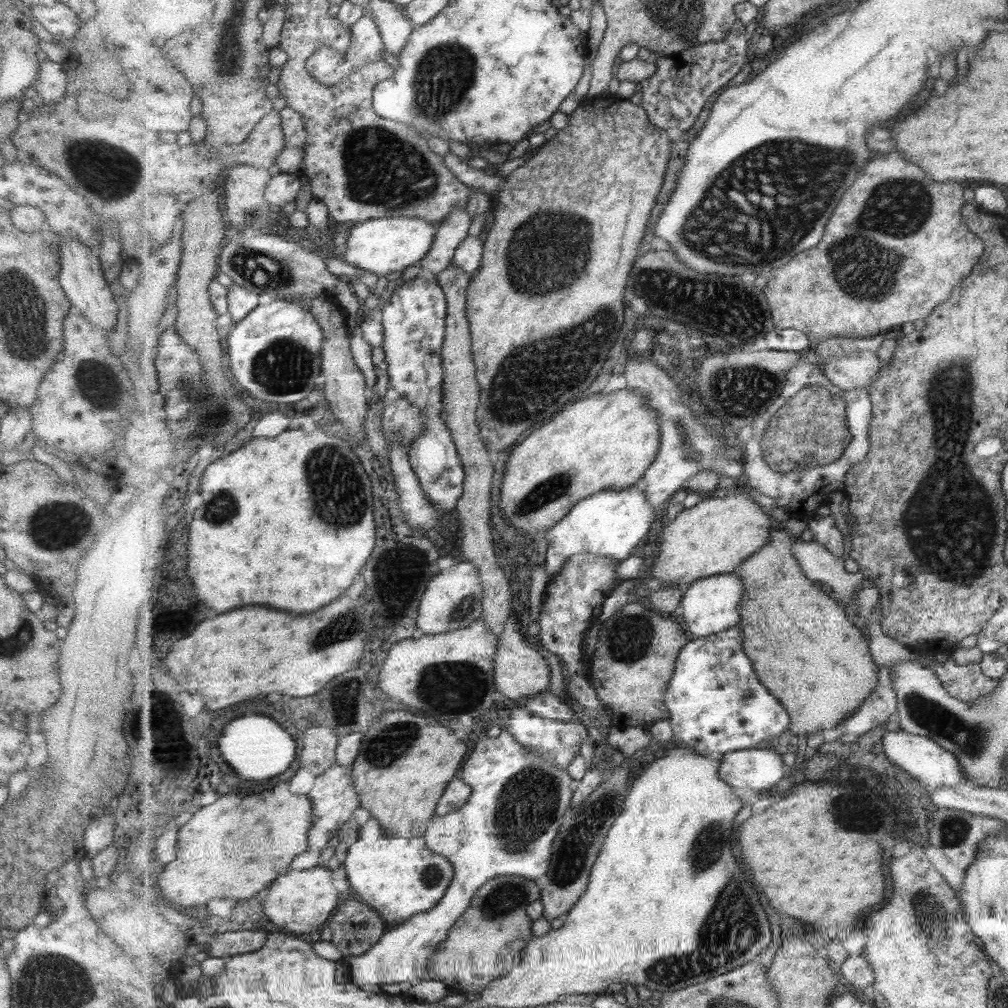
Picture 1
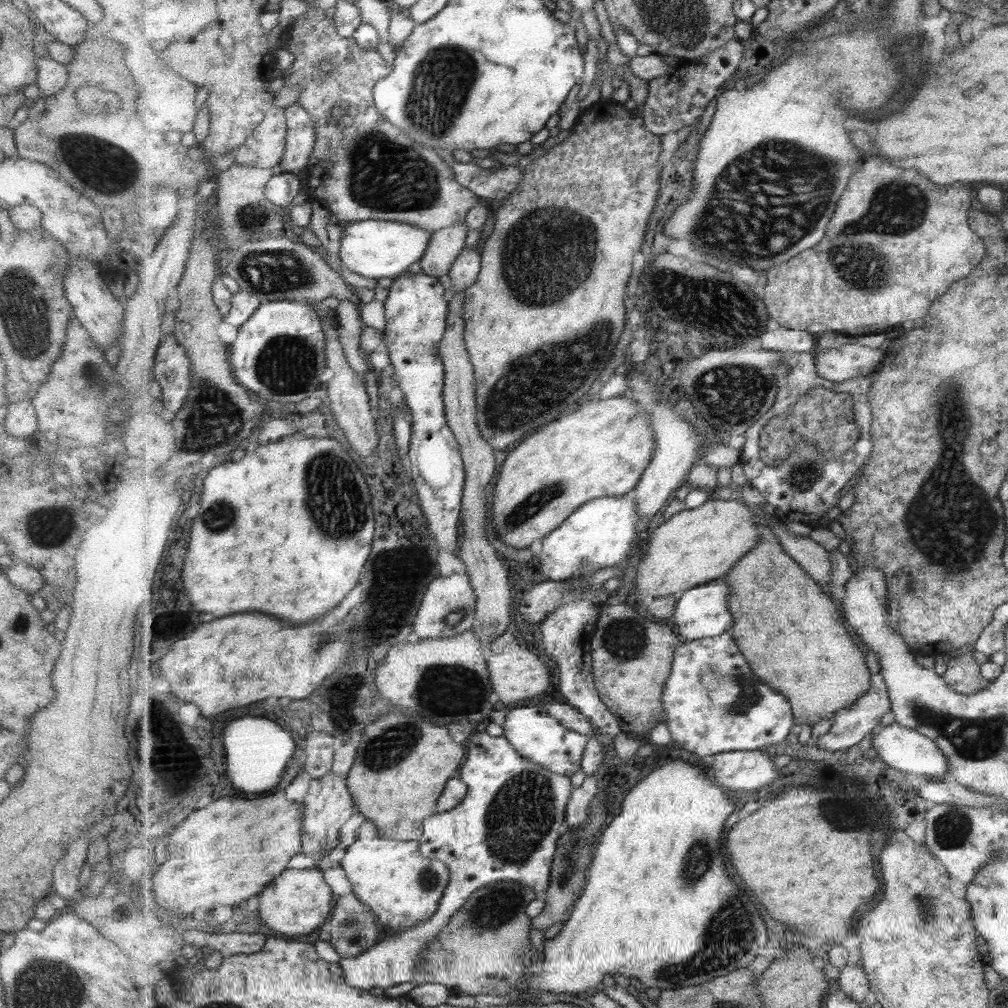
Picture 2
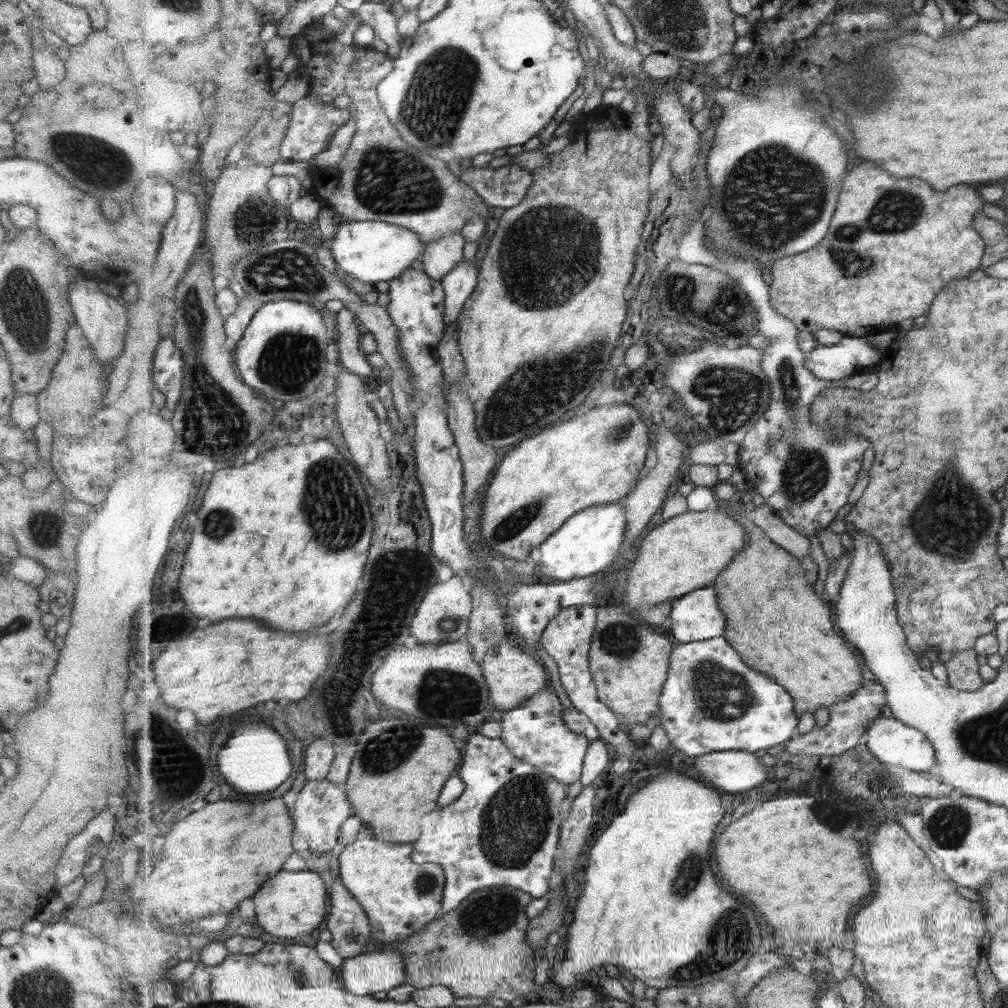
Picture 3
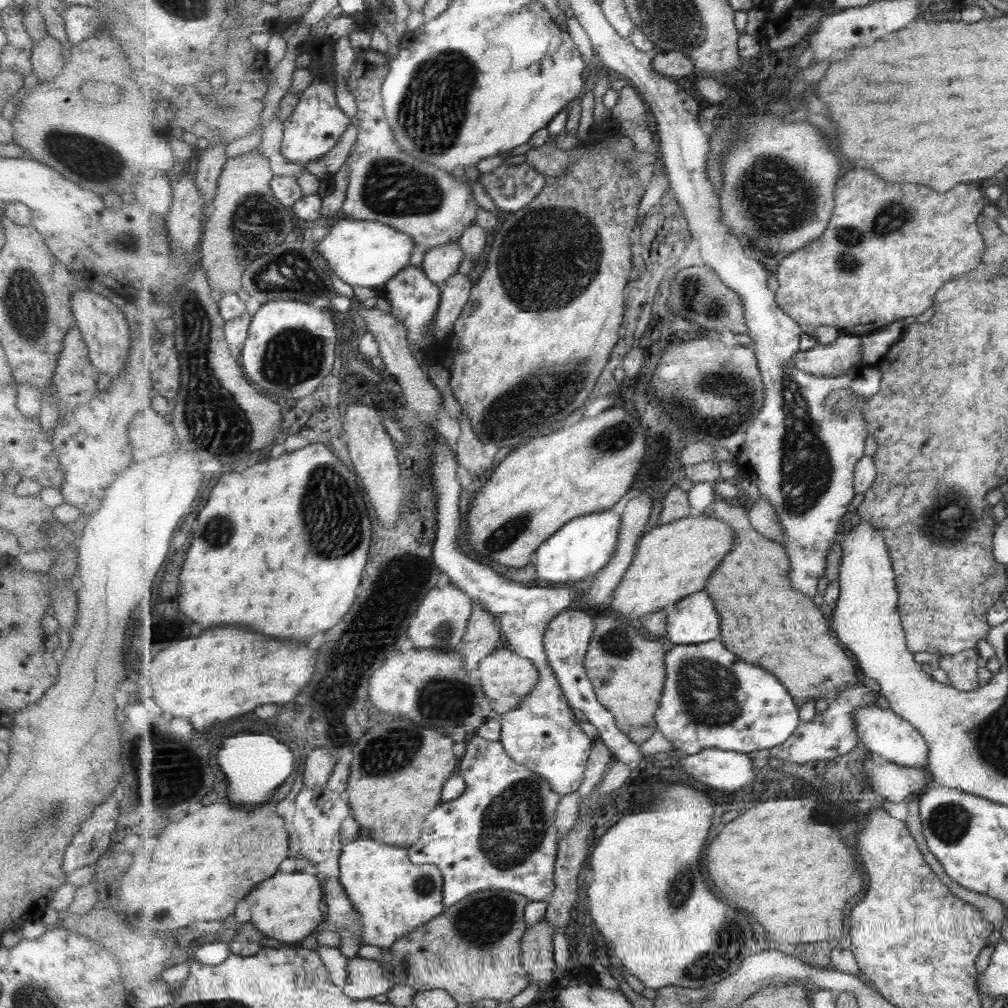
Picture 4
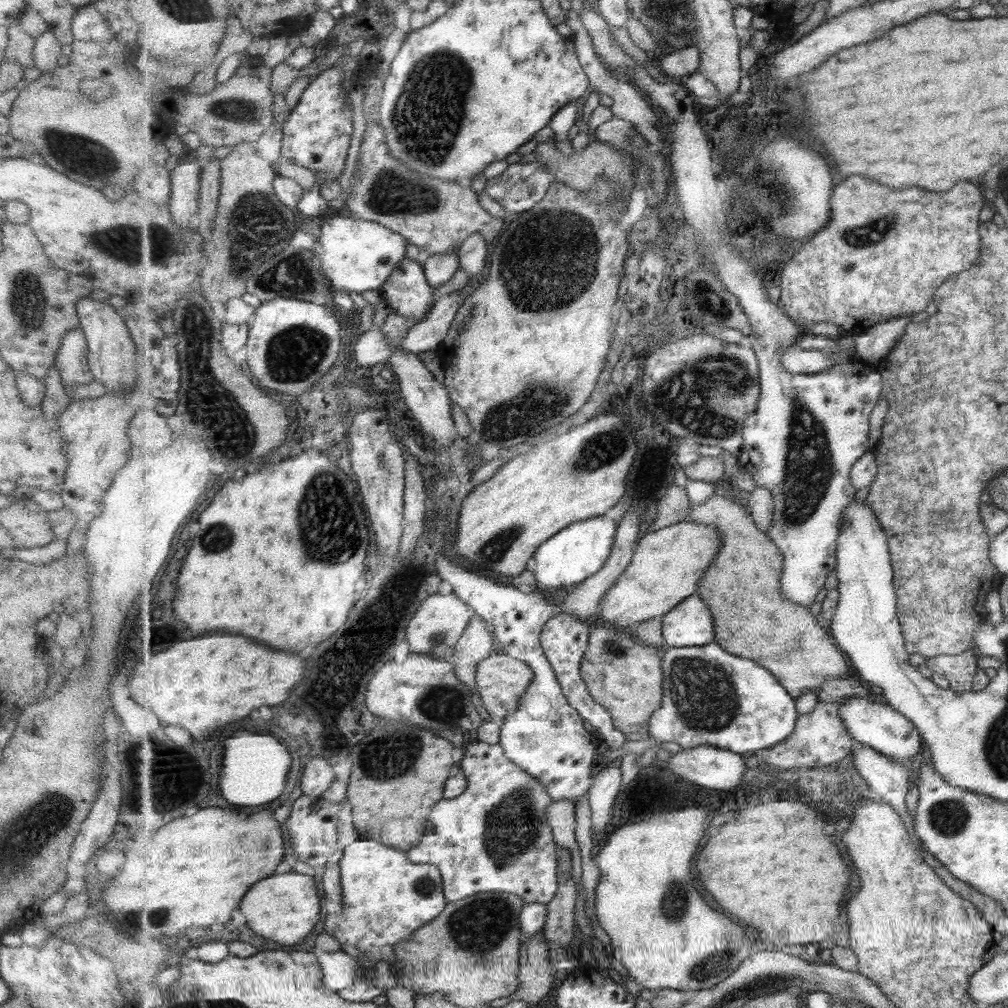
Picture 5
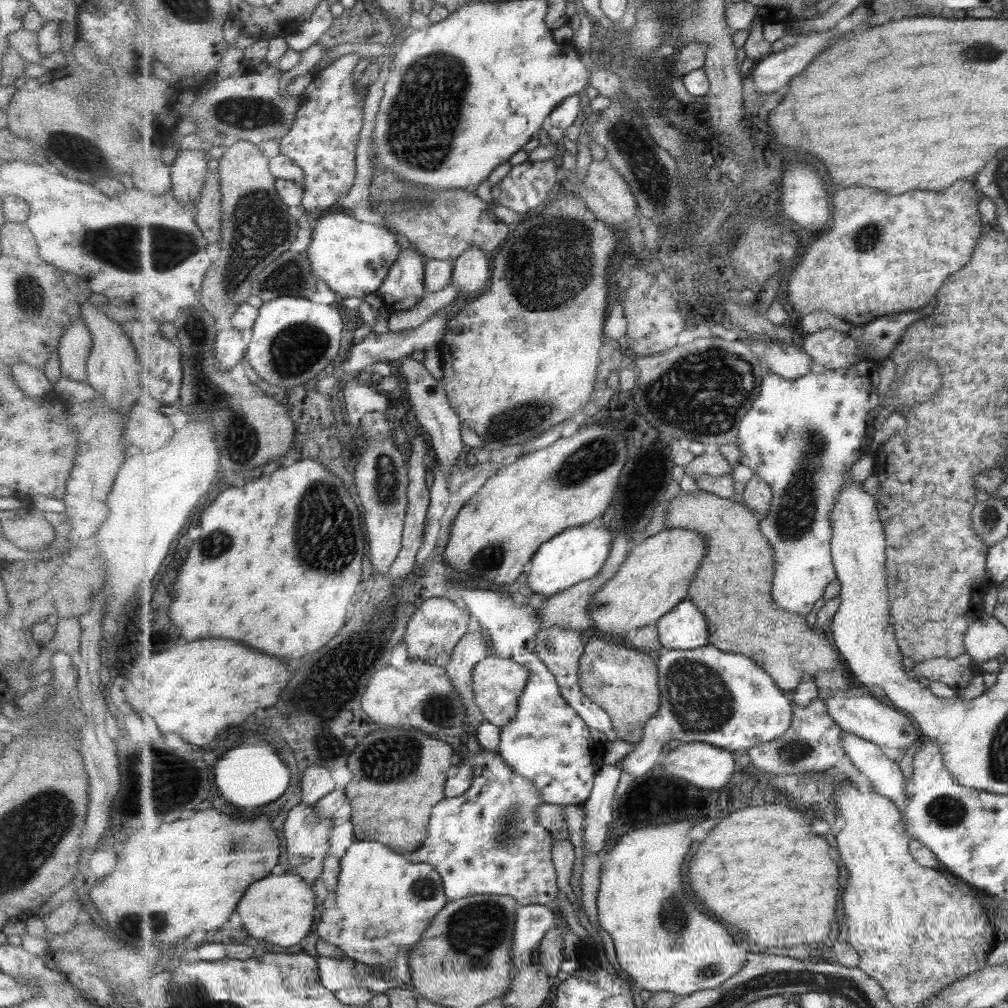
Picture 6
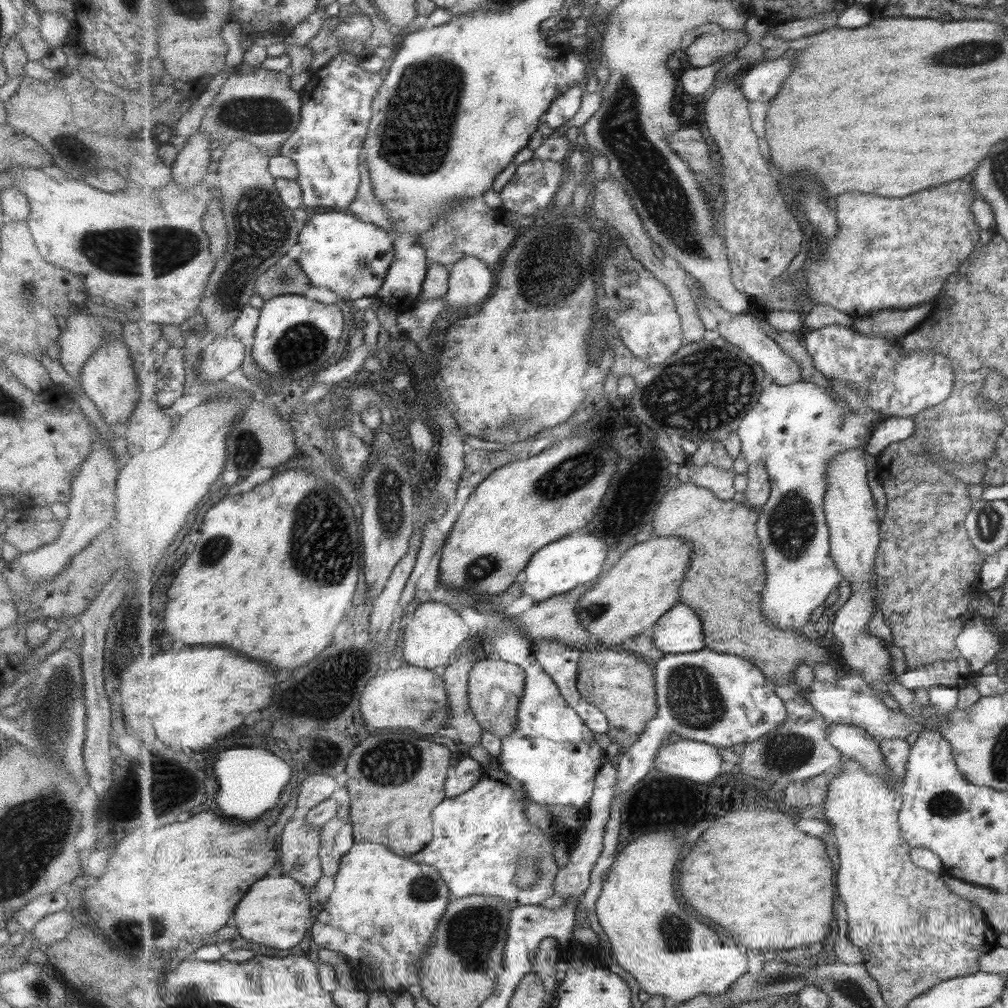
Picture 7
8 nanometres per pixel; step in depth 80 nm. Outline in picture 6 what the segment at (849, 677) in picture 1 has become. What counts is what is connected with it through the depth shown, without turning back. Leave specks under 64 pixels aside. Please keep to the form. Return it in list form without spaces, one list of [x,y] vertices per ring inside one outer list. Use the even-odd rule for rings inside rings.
[[[705,490],[682,492],[670,502],[667,513],[669,530],[683,528],[691,532],[701,532],[706,536],[709,554],[706,554],[699,570],[699,576],[691,585],[688,599],[696,602],[706,614],[710,624],[711,644],[725,652],[742,654],[752,658],[764,668],[782,689],[794,693],[803,686],[804,678],[809,676],[817,680],[819,672],[838,670],[841,654],[829,641],[827,634],[813,630],[805,616],[787,612],[773,602],[773,582],[776,575],[774,550],[769,539],[761,532],[761,518],[743,502],[734,502],[733,498],[721,498]]]

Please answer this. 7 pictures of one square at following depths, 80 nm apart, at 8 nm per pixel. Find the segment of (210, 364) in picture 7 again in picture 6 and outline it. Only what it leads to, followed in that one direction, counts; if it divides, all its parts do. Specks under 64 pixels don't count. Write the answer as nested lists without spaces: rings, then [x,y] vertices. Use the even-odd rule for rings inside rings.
[[[232,326],[231,330],[223,328],[223,332],[219,332],[217,358],[224,369],[231,370],[235,364],[239,364],[245,358],[248,338],[248,333],[235,327],[232,328]]]

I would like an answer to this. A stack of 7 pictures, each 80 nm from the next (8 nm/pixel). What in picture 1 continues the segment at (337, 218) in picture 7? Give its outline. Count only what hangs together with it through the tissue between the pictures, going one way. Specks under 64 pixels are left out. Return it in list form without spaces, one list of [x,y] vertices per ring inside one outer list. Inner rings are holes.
[[[393,216],[376,218],[356,223],[347,236],[343,260],[364,272],[378,276],[387,276],[392,272],[402,273],[415,262],[422,262],[431,253],[438,233],[436,223],[418,216]]]

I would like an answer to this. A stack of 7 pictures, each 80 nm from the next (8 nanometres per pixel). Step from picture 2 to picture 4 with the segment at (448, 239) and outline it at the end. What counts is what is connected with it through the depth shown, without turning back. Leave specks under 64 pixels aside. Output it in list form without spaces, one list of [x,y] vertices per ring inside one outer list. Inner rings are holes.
[[[460,242],[445,244],[425,252],[423,268],[425,275],[435,284],[444,287],[451,276],[458,274],[464,260]]]

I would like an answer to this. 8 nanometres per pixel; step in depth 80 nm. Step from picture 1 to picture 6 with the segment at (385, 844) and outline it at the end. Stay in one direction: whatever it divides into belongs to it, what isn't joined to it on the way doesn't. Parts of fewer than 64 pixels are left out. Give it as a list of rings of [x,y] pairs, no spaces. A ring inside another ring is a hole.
[[[359,840],[342,857],[341,866],[336,906],[320,917],[317,935],[357,962],[381,966],[389,980],[408,984],[411,950],[450,901],[441,873],[432,864],[411,861],[383,843]]]

